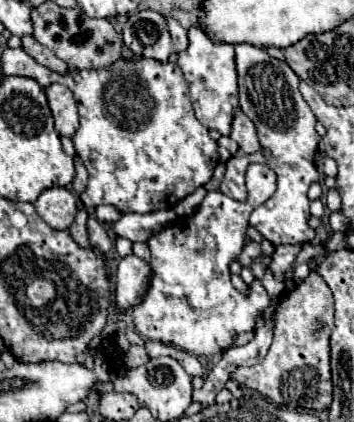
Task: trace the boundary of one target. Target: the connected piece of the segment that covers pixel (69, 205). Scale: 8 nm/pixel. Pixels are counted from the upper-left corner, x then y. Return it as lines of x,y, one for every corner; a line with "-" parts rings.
51,187
43,191
33,203
39,217
53,229
67,229
77,213
77,199
65,187

